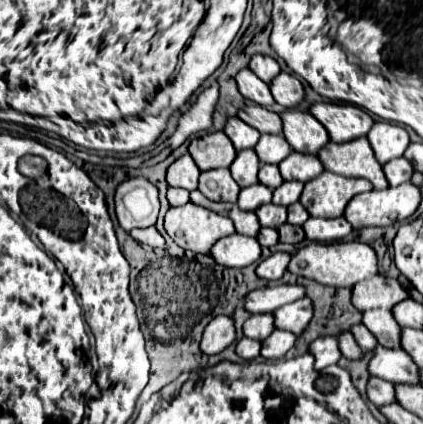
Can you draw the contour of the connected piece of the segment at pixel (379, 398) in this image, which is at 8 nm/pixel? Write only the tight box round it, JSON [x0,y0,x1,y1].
[366,376,396,406]

